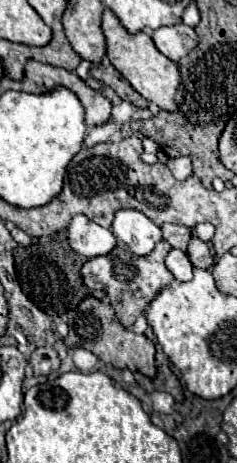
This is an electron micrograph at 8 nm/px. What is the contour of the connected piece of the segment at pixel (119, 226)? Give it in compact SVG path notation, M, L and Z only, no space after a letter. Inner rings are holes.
M121 208L115 212L111 230L117 240L125 242L133 254L145 256L161 240L161 230L143 212Z

